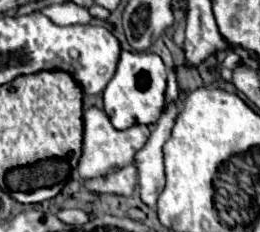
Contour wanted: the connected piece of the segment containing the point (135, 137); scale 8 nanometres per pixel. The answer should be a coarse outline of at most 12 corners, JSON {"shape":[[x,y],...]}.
{"shape":[[103,109],[83,113],[83,179],[133,163],[147,125],[113,129]]}

